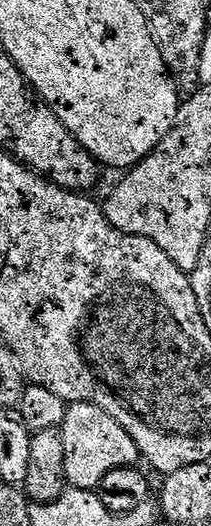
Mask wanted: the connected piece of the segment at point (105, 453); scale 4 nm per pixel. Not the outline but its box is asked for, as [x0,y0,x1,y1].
[65,403,141,490]

